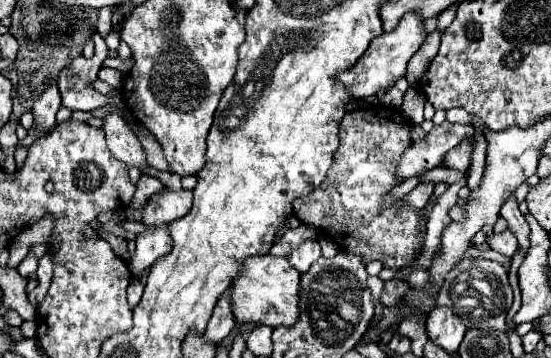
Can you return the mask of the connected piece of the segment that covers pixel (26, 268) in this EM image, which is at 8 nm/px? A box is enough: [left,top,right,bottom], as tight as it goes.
[18,252,38,276]

